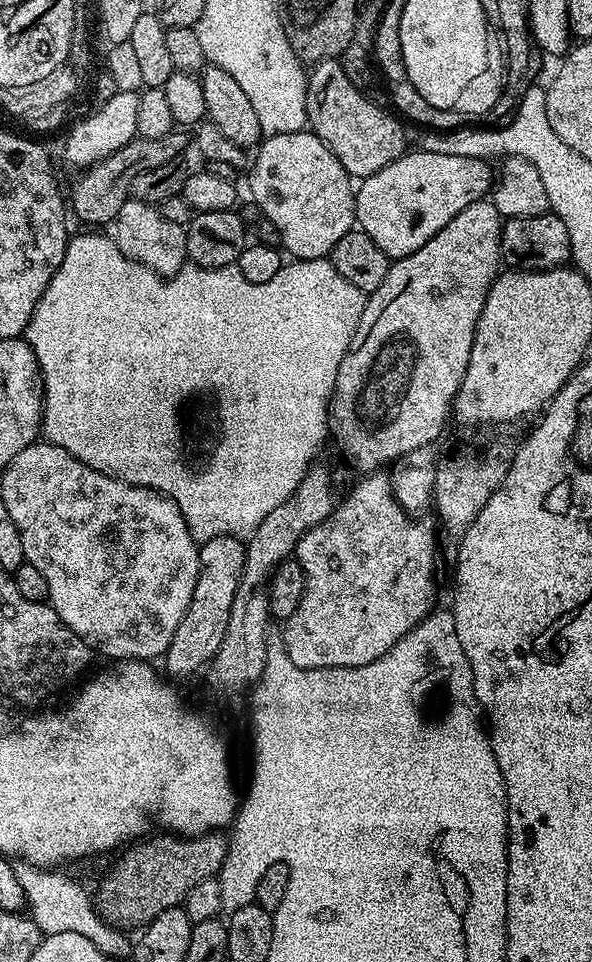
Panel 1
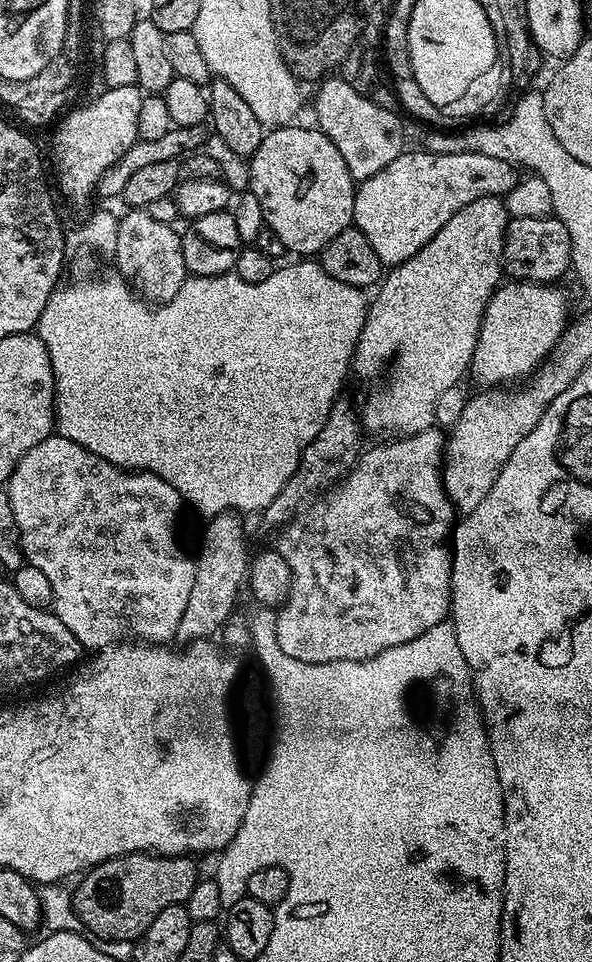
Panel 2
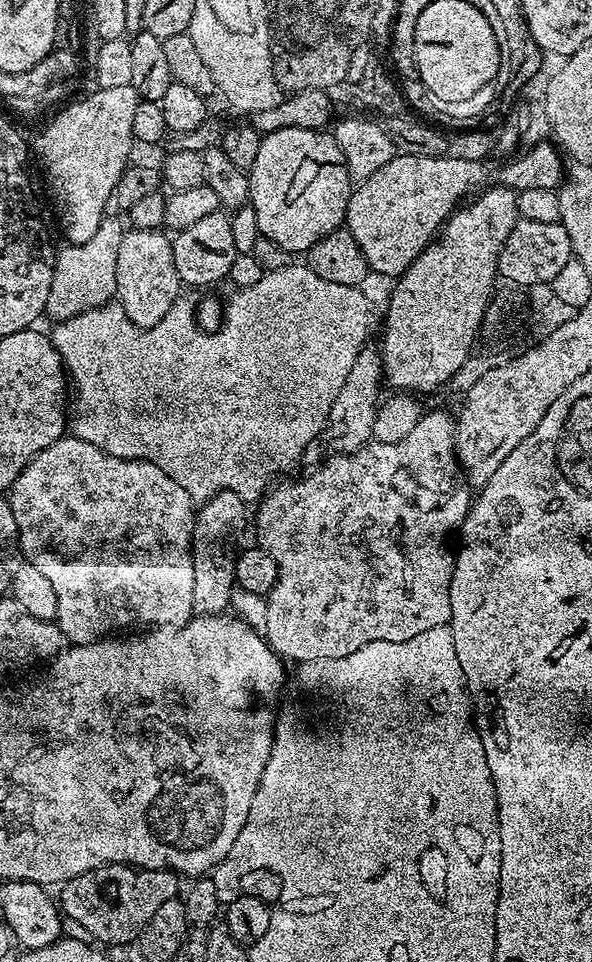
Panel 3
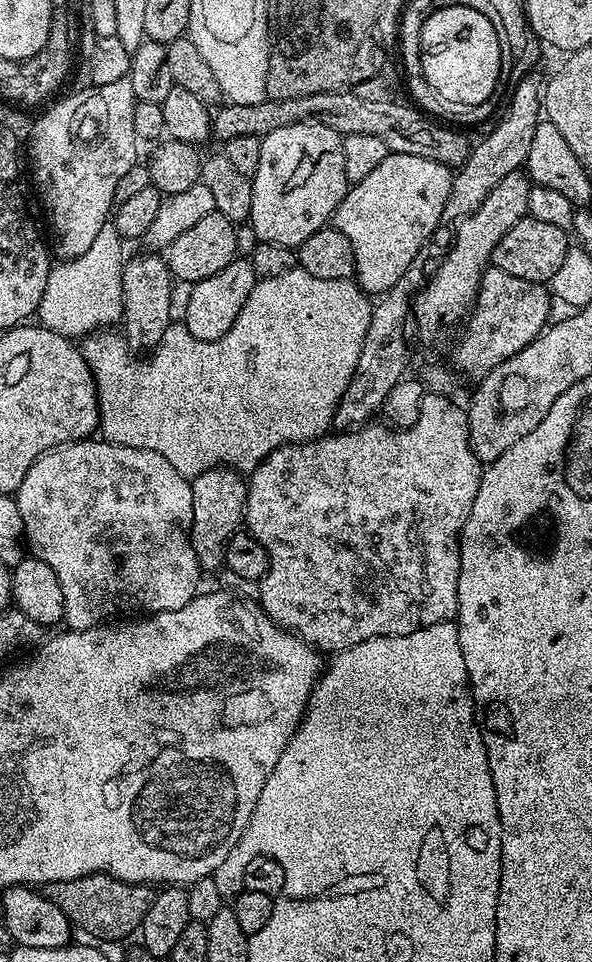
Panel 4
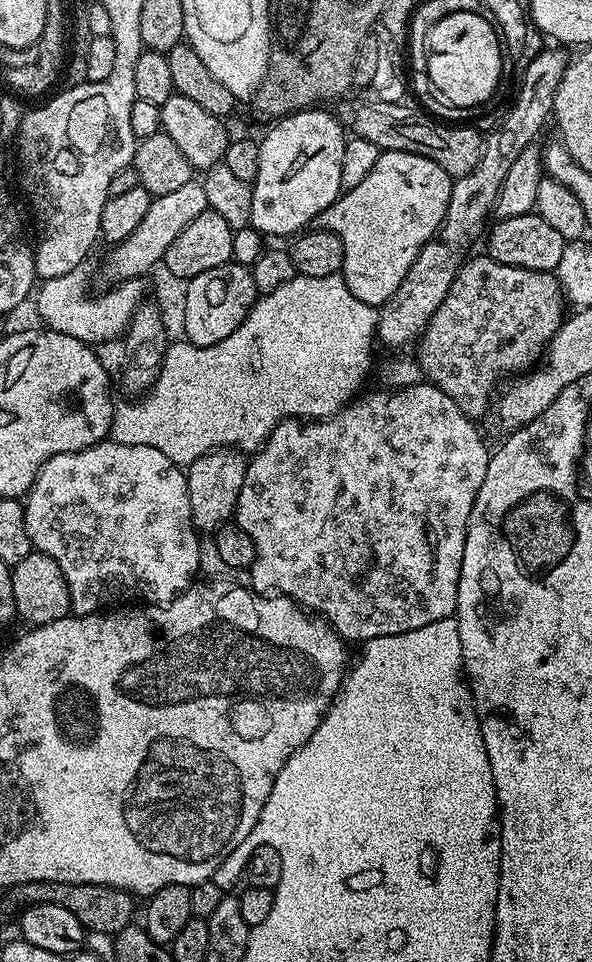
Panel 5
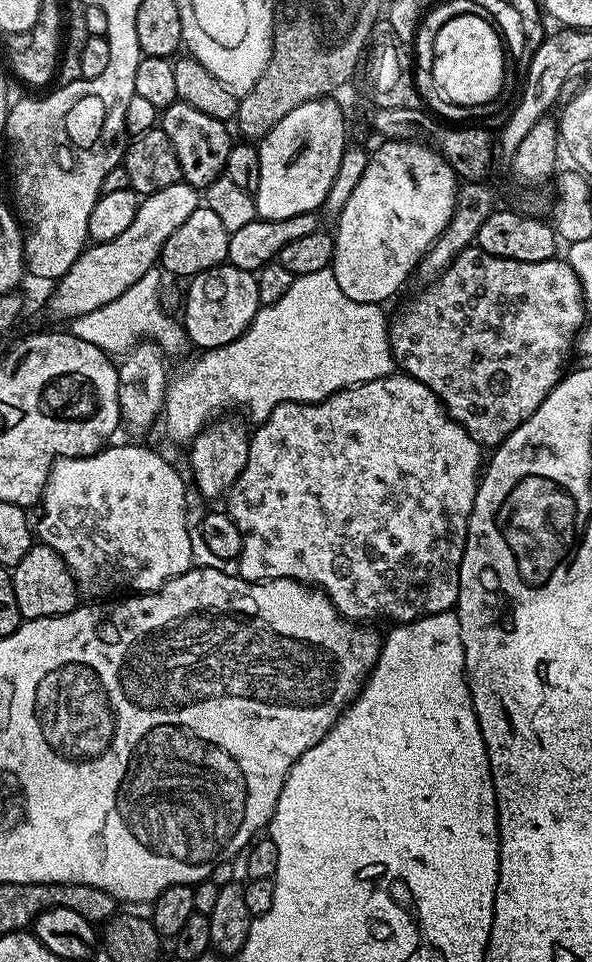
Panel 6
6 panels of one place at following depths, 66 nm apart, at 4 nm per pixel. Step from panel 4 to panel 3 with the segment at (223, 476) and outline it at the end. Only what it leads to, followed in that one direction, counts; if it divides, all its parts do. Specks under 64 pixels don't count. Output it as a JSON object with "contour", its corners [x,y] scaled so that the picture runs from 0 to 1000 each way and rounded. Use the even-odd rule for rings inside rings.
{"contour":[[[365,511],[353,520],[343,521],[331,528],[331,542],[324,556],[324,583],[328,584],[328,630],[331,638],[372,638],[392,627],[392,613],[399,606],[399,574],[385,564],[412,549],[412,544],[421,544],[422,528],[400,511]]]}

